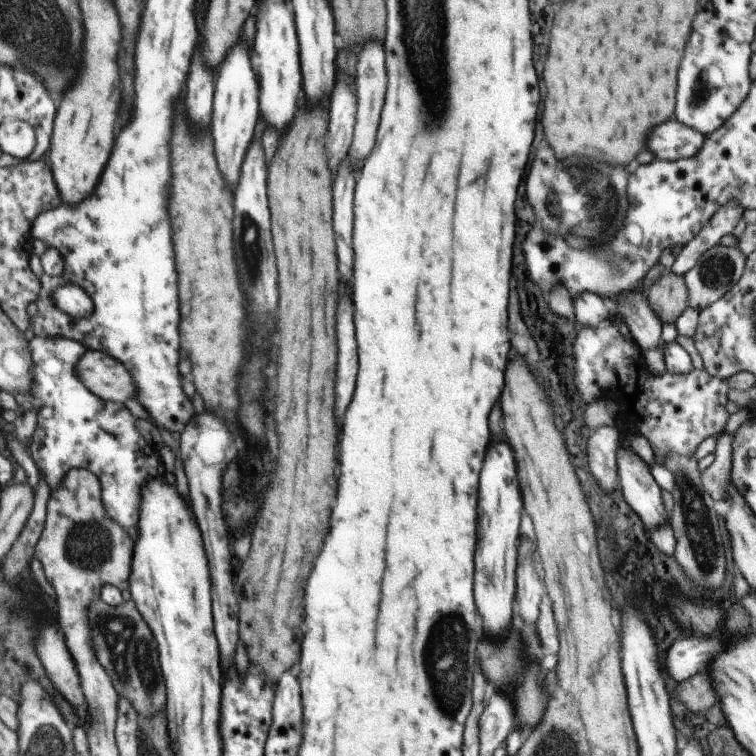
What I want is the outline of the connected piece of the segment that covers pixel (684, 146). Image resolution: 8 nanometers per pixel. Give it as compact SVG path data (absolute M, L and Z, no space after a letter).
M670 120L650 130L646 146L661 160L678 161L696 156L702 150L705 140L706 135L700 134L698 130Z

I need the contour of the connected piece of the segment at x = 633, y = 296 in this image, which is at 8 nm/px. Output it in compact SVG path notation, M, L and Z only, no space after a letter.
M632 291L622 292L615 301L618 305L618 320L626 323L638 347L642 351L657 348L662 343L663 324L652 312L646 298L640 292Z

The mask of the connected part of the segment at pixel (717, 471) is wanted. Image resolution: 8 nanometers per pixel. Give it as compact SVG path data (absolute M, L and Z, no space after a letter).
M722 433L716 444L716 459L708 468L700 472L704 490L712 496L713 501L727 500L731 485L733 436Z

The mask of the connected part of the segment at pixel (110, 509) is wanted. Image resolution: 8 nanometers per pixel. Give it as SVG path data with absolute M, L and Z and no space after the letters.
M38 335L29 342L31 357L35 364L33 367L33 386L27 395L13 396L22 413L32 408L40 410L36 431L29 446L40 474L44 473L52 490L61 485L69 470L91 470L101 480L102 498L107 513L134 538L134 548L136 548L139 531L137 524L140 520L141 486L154 477L164 476L166 472L159 453L160 447L148 444L143 439L134 425L136 418L124 403L115 403L100 398L78 378L77 362L81 360L81 356L86 350L81 342L59 336L41 337Z

